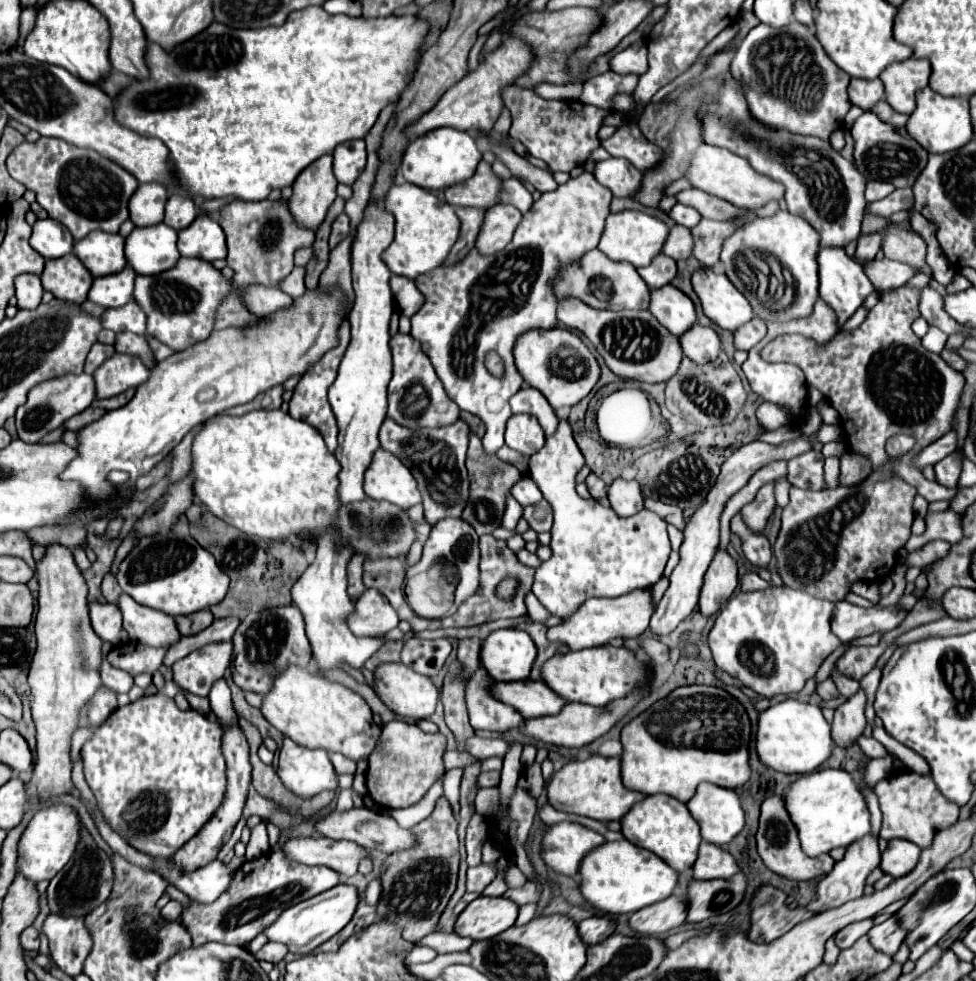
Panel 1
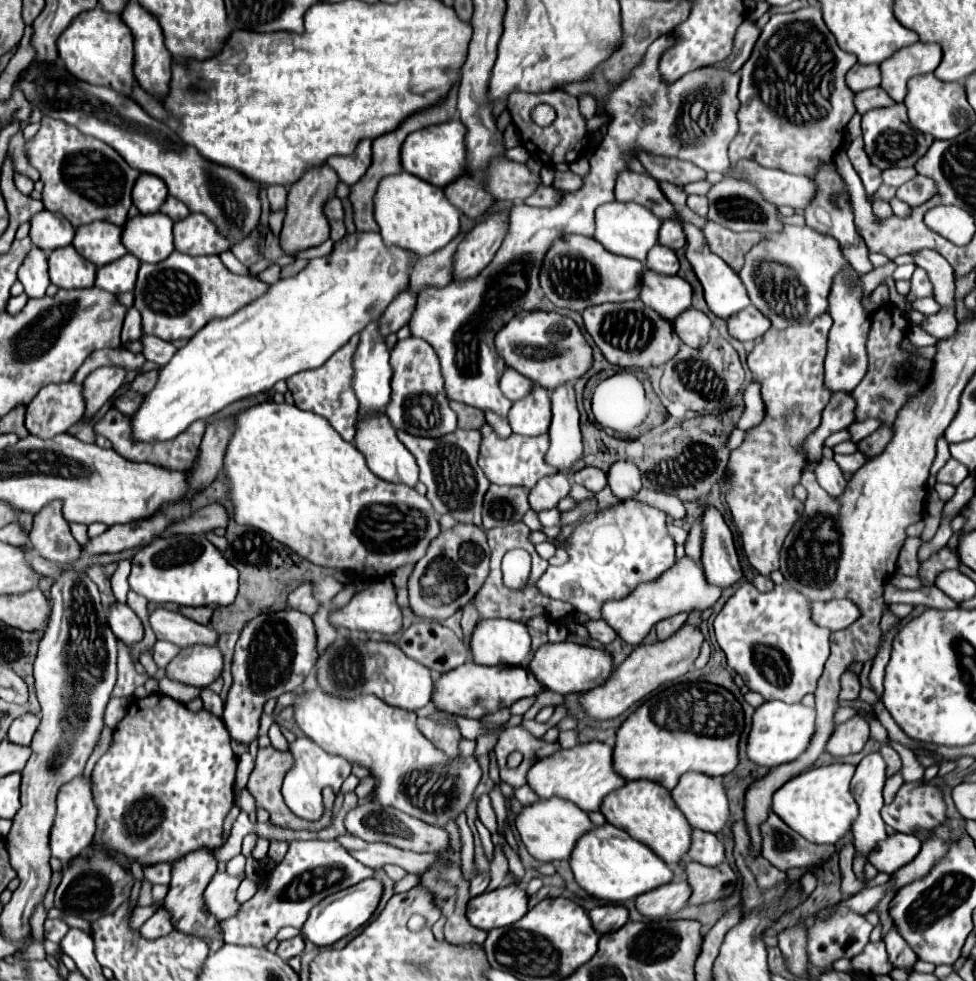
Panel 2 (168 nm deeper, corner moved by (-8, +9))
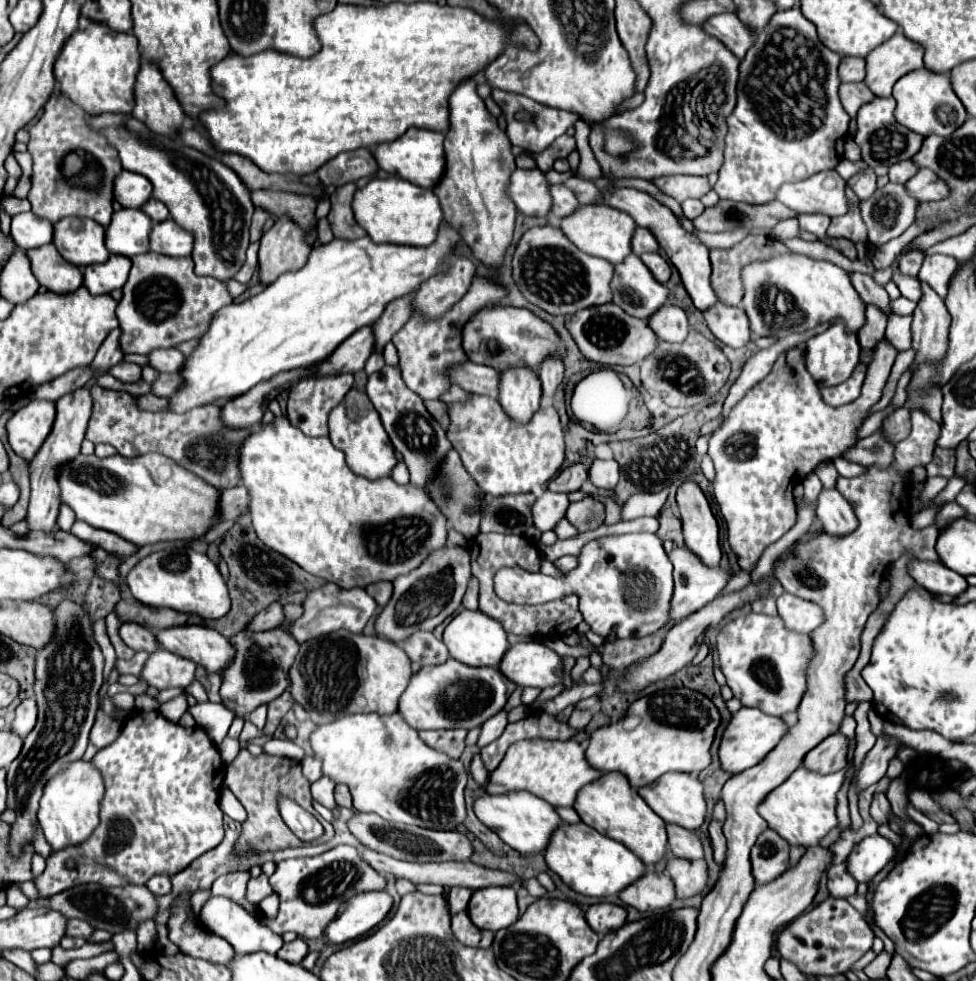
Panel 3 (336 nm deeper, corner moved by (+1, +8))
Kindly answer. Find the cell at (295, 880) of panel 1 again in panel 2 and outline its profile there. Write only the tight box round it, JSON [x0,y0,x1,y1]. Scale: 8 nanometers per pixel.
[222,841,376,947]

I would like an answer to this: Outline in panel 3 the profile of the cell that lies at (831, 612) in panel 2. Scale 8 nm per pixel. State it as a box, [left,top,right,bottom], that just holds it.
[777,592,825,634]

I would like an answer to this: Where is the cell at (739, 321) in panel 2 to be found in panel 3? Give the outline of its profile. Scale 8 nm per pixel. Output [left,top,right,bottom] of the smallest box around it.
[703,302,751,348]

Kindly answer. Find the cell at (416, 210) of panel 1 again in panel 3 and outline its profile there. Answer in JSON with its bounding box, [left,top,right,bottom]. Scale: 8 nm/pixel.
[353,178,443,246]

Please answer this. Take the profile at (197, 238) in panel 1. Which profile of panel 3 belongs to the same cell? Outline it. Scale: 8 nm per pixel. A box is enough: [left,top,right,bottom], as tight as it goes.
[151,220,195,256]

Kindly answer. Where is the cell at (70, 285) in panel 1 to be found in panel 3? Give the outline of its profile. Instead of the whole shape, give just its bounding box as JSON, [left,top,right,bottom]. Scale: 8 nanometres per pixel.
[27,244,83,292]

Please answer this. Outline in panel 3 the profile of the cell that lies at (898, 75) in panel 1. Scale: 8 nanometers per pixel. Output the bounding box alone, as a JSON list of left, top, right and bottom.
[865,32,925,98]

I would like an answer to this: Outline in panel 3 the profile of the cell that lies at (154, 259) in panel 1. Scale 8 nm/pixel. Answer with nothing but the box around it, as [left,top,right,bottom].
[105,208,153,258]

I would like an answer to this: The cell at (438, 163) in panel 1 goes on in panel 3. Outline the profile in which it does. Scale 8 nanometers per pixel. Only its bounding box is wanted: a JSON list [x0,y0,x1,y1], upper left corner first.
[373,128,445,188]

